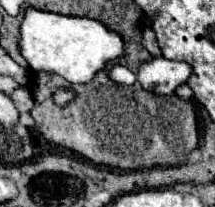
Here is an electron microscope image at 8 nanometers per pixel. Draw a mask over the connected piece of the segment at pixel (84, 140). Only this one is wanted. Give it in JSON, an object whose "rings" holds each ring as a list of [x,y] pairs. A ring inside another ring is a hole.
{"rings":[[[97,72],[85,86],[73,86],[77,98],[65,108],[53,104],[51,94],[59,86],[71,86],[57,74],[31,74],[35,106],[31,116],[35,118],[41,134],[63,148],[77,152],[79,156],[121,170],[139,170],[153,166],[181,166],[189,154],[197,148],[197,120],[191,102],[179,96],[157,96],[145,92],[139,82],[133,86],[119,86],[109,78],[109,72]]]}

